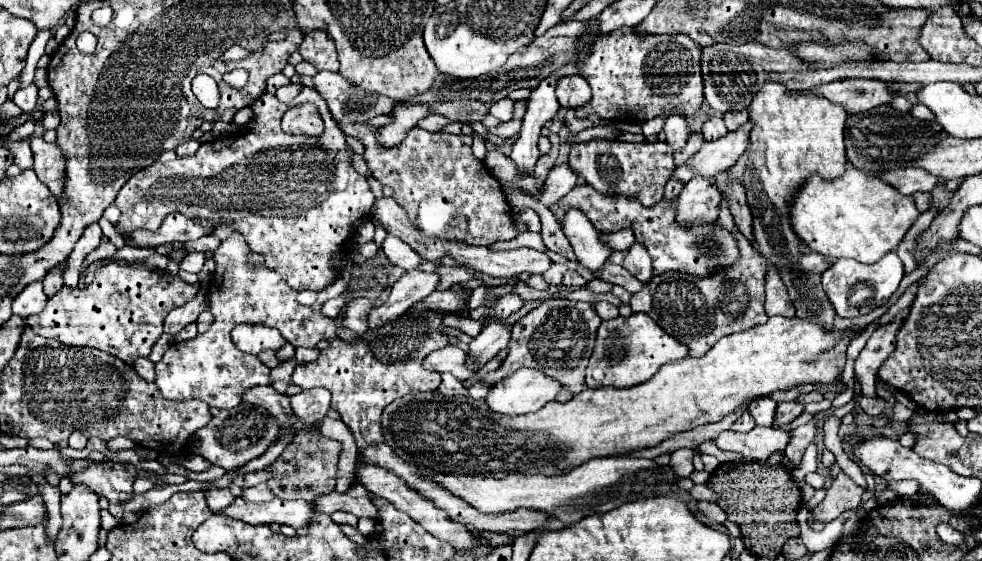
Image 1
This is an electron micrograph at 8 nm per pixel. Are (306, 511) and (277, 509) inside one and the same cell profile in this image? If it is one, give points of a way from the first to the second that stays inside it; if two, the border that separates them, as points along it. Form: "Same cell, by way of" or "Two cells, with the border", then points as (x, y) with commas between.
Same cell, by way of (292, 509)

